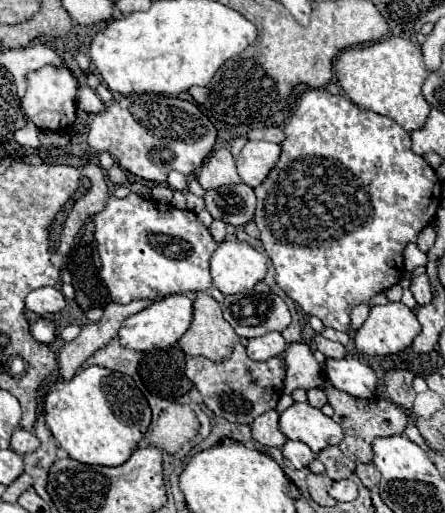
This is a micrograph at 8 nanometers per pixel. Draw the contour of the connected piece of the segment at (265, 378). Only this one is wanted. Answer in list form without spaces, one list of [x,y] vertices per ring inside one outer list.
[[[237,344],[231,358],[225,362],[211,362],[203,356],[187,358],[185,376],[195,384],[201,392],[205,406],[215,414],[229,422],[237,424],[253,424],[253,420],[269,410],[273,410],[281,396],[281,386],[285,380],[285,364],[281,358],[271,358],[267,362],[249,360],[245,354],[245,346]]]

